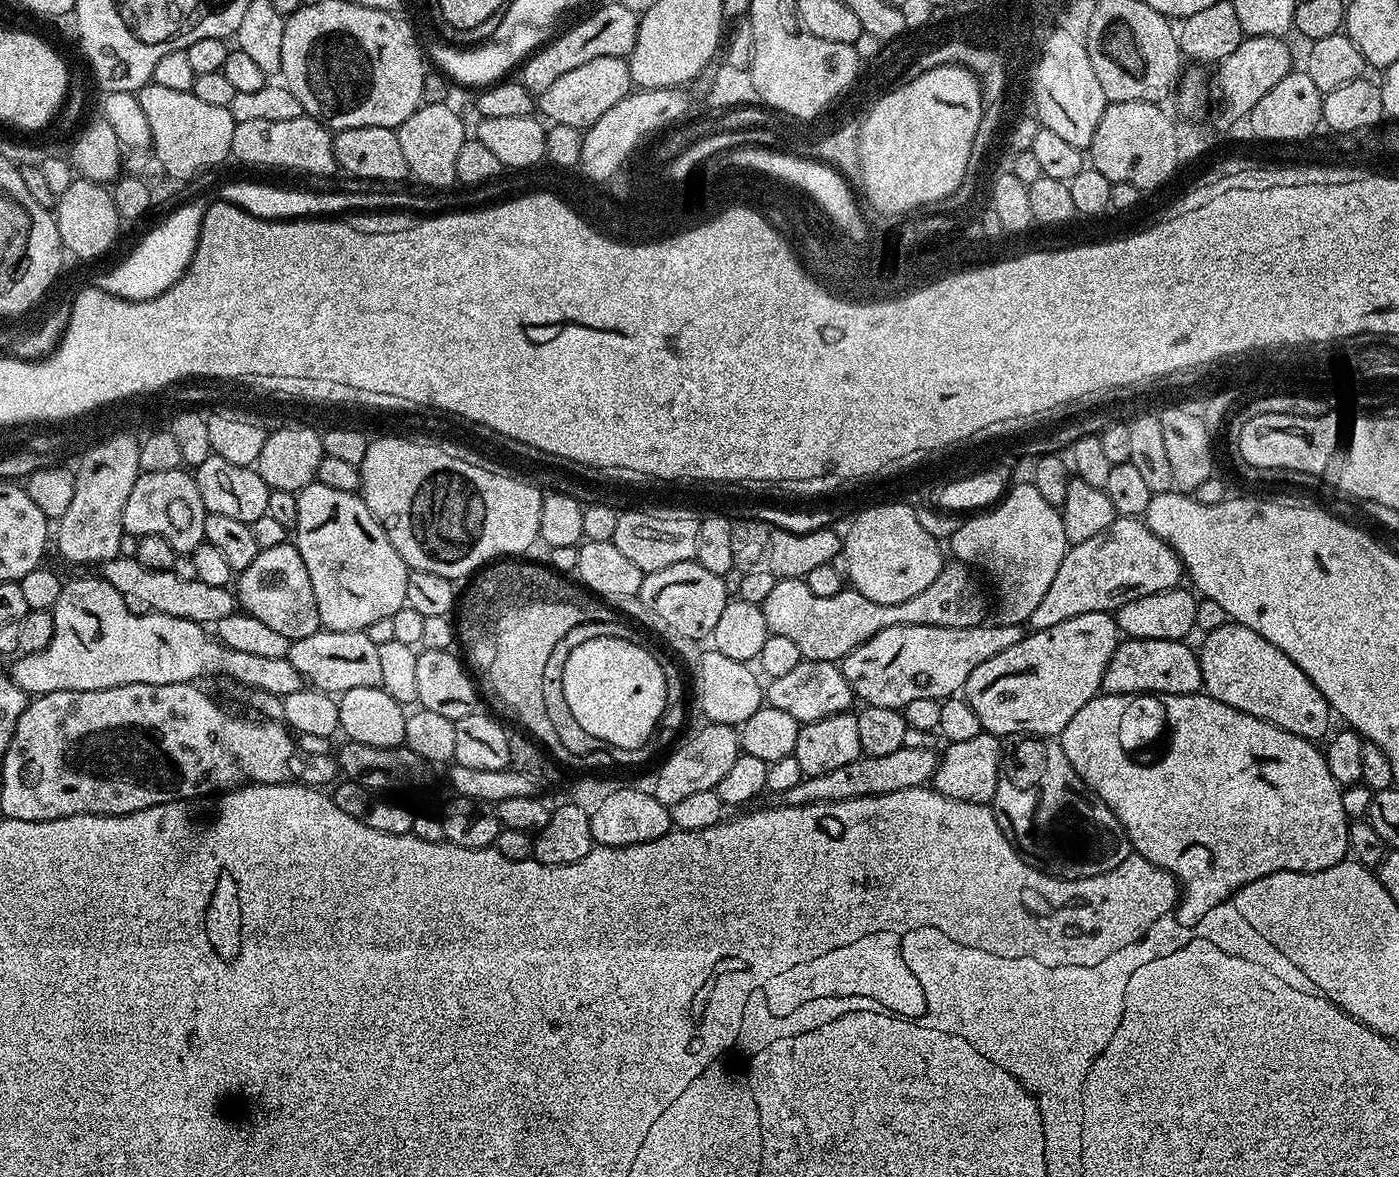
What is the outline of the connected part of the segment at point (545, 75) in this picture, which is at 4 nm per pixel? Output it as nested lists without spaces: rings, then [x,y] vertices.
[[[612,2],[605,8],[589,14],[585,20],[577,22],[573,28],[568,28],[553,44],[545,43],[537,48],[527,59],[523,61],[519,69],[519,83],[526,86],[526,90],[532,92],[533,97],[539,98],[561,74],[575,70],[578,66],[590,62],[594,58],[606,58],[607,56],[631,56],[634,50],[634,42],[638,38],[640,21],[637,13],[631,12],[626,6],[618,2]]]

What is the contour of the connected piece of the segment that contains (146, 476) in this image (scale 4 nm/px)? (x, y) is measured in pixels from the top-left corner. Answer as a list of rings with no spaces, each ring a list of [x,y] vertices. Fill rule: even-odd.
[[[183,467],[141,472],[122,510],[124,530],[129,537],[161,536],[174,551],[184,554],[192,553],[198,545],[205,543],[204,527],[207,517],[202,494],[198,494],[195,475]]]

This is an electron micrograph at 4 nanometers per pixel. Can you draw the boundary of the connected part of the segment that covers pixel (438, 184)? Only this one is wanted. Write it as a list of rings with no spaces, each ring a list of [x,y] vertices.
[[[421,103],[419,108],[395,129],[398,146],[406,158],[406,166],[413,177],[417,176],[428,188],[448,188],[457,183],[458,150],[462,150],[466,133],[464,120],[451,108],[451,103]]]

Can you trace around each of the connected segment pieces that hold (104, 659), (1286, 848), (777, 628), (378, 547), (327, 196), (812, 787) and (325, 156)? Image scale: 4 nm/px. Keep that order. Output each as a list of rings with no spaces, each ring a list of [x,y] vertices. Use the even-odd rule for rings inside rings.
[[[99,575],[96,576],[80,576],[77,580],[72,580],[63,585],[61,593],[58,594],[58,600],[51,608],[51,614],[54,618],[54,638],[50,638],[50,646],[46,646],[46,650],[38,650],[34,654],[20,654],[11,661],[10,675],[12,680],[18,687],[29,694],[43,694],[46,692],[57,692],[58,690],[74,690],[81,692],[82,690],[106,690],[114,686],[126,686],[127,684],[187,684],[189,682],[199,681],[199,676],[216,676],[219,672],[225,672],[232,680],[237,680],[240,684],[245,684],[245,689],[255,690],[258,692],[269,692],[275,696],[284,697],[286,694],[294,694],[294,690],[305,687],[306,681],[303,676],[298,674],[298,670],[294,670],[294,666],[286,658],[261,658],[259,654],[242,654],[239,650],[230,650],[225,648],[215,635],[206,633],[205,625],[196,624],[193,620],[183,620],[177,616],[167,616],[166,614],[142,614],[137,616],[126,606],[126,602],[122,598],[122,594],[118,594],[118,590],[114,590],[114,586],[110,586],[110,582],[106,582]]]
[[[1097,694],[1090,702],[1086,702],[1086,706],[1082,706],[1082,710],[1078,710],[1078,714],[1074,714],[1074,718],[1070,718],[1070,722],[1066,722],[1066,730],[1062,730],[1058,737],[1062,750],[1066,754],[1066,758],[1070,758],[1070,766],[1074,766],[1076,773],[1084,779],[1084,785],[1092,791],[1102,802],[1106,802],[1106,806],[1118,818],[1118,822],[1122,822],[1122,826],[1128,832],[1128,841],[1132,844],[1132,851],[1137,856],[1146,858],[1150,862],[1154,862],[1154,866],[1158,866],[1162,870],[1170,873],[1175,880],[1178,881],[1179,887],[1182,889],[1179,901],[1174,909],[1175,919],[1180,923],[1189,926],[1195,925],[1202,918],[1202,914],[1206,914],[1214,906],[1218,906],[1229,898],[1235,897],[1240,889],[1246,887],[1250,882],[1254,882],[1258,878],[1266,878],[1275,872],[1317,872],[1318,870],[1326,870],[1335,864],[1341,864],[1349,855],[1348,851],[1348,825],[1350,823],[1349,816],[1342,808],[1342,788],[1336,783],[1336,779],[1330,774],[1330,766],[1326,766],[1326,758],[1323,751],[1313,741],[1304,740],[1298,734],[1290,734],[1286,730],[1282,730],[1278,726],[1274,726],[1270,722],[1266,722],[1262,718],[1254,718],[1250,714],[1246,714],[1242,710],[1234,710],[1234,706],[1226,706],[1226,702],[1218,702],[1213,696],[1207,694],[1197,694],[1194,696],[1175,696],[1174,694],[1141,694],[1139,696],[1110,696],[1107,694]]]
[[[959,562],[945,563],[938,578],[934,578],[934,582],[930,582],[930,586],[926,586],[926,590],[914,594],[914,598],[906,598],[906,602],[898,602],[897,604],[870,602],[870,598],[866,598],[855,590],[839,592],[834,594],[834,598],[818,598],[818,594],[813,594],[810,586],[806,586],[803,579],[786,580],[780,578],[777,579],[774,590],[770,590],[769,596],[764,599],[762,607],[769,633],[782,638],[790,638],[790,642],[794,642],[794,646],[798,646],[803,659],[839,662],[844,659],[846,654],[850,654],[850,650],[862,646],[862,642],[874,638],[874,634],[878,634],[883,628],[889,628],[895,624],[978,626],[985,623],[984,592],[972,575],[974,572],[969,565]]]
[[[313,482],[296,493],[296,502],[298,516],[294,543],[302,554],[302,562],[306,562],[310,586],[314,586],[314,598],[318,602],[320,623],[327,631],[362,632],[378,619],[392,617],[398,609],[405,607],[409,566],[388,541],[386,530],[374,518],[363,496]]]
[[[236,180],[233,184],[228,184],[222,192],[222,198],[227,202],[227,204],[233,204],[238,206],[244,212],[249,212],[251,216],[257,216],[260,220],[299,220],[301,218],[324,218],[329,214],[344,214],[340,212],[424,212],[427,213],[431,206],[432,200],[428,196],[419,196],[416,192],[303,192],[300,188],[279,188],[276,184],[259,184],[256,180]]]
[[[933,749],[894,750],[892,754],[870,757],[861,754],[854,762],[830,770],[830,774],[805,776],[798,786],[793,786],[782,795],[783,803],[790,806],[803,804],[825,804],[826,802],[847,802],[859,796],[890,796],[903,794],[911,788],[923,788],[929,783],[936,769],[937,753]]]
[[[302,115],[286,122],[242,122],[234,130],[230,156],[248,168],[289,168],[292,172],[328,176],[338,168],[333,139],[333,133],[313,116]]]

